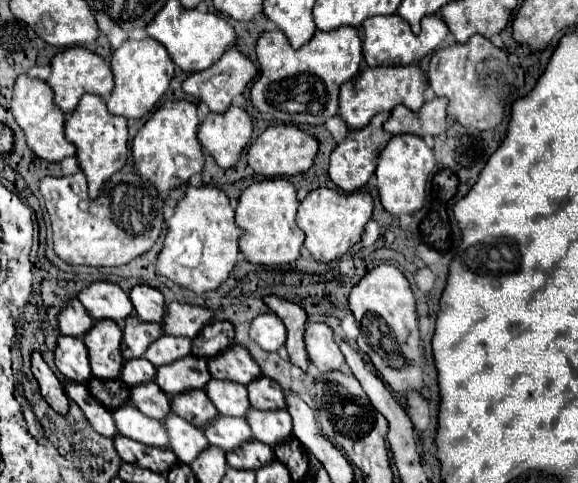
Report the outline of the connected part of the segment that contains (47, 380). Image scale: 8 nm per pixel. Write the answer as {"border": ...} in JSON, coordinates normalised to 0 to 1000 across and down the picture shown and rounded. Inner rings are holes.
{"border":[[[66,729],[55,733],[55,774],[69,795],[69,812],[80,824],[80,832],[107,861],[118,857],[118,820],[104,795],[104,787],[97,783],[97,774],[83,762],[83,754],[73,745],[73,737]]]}

